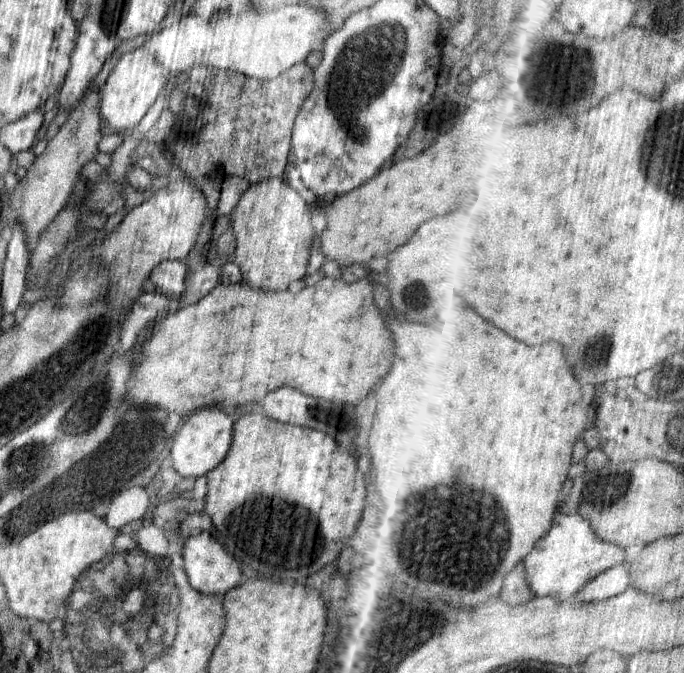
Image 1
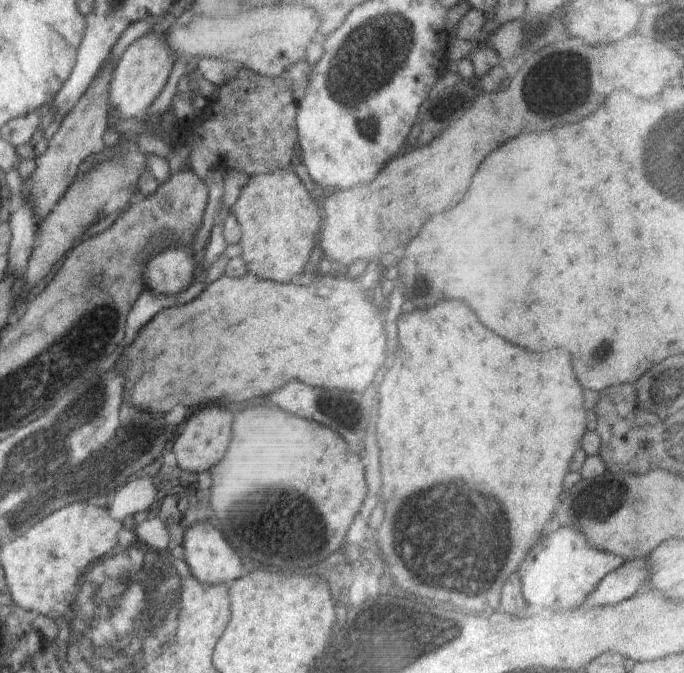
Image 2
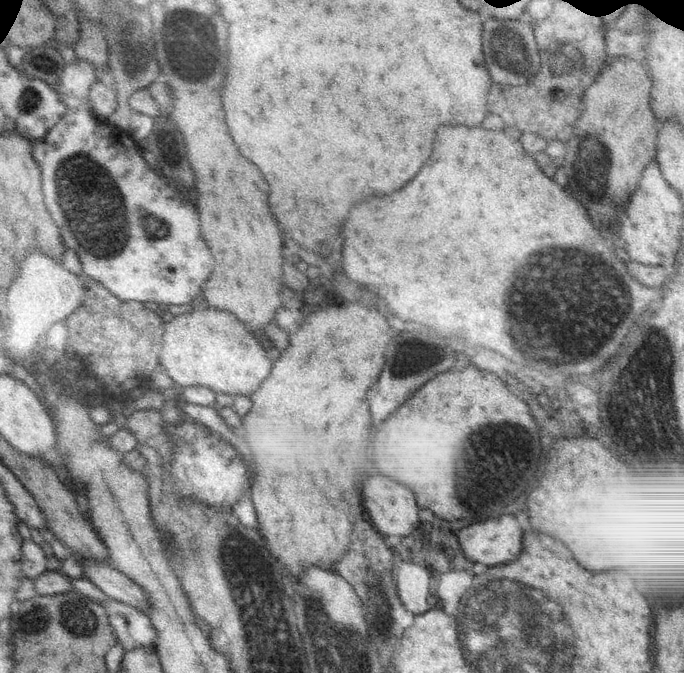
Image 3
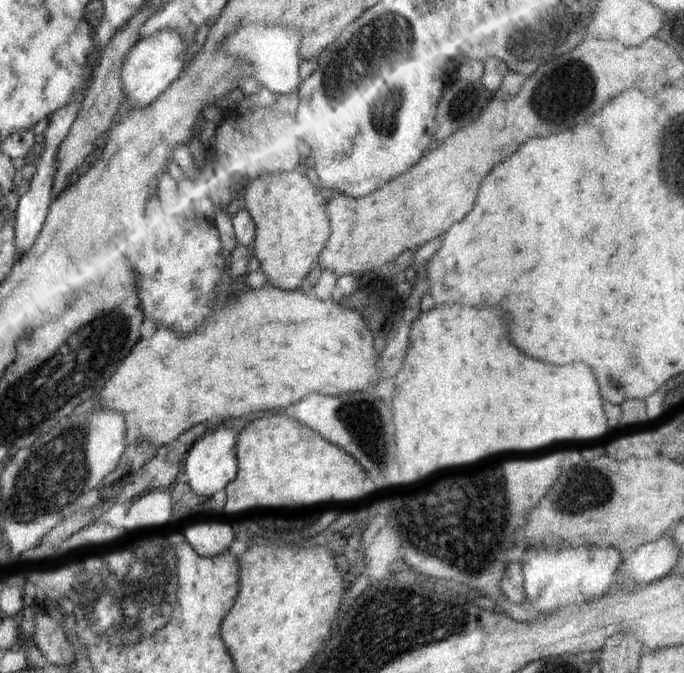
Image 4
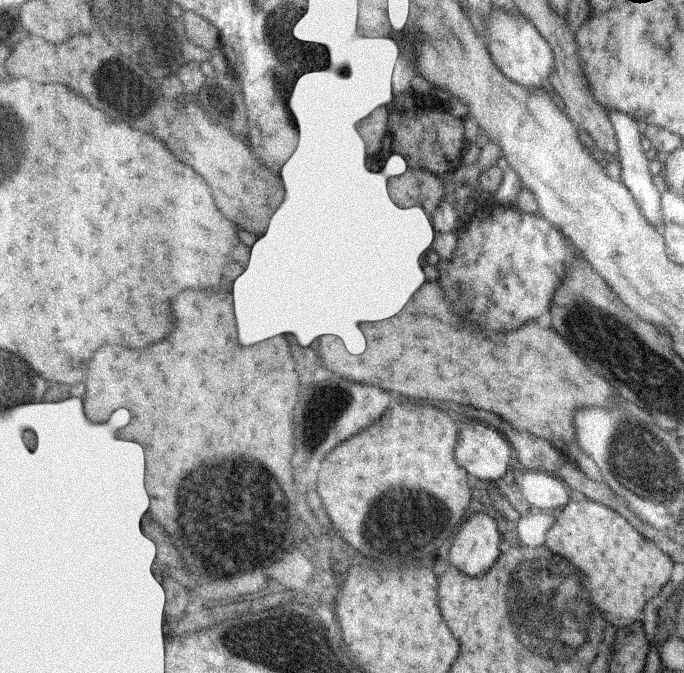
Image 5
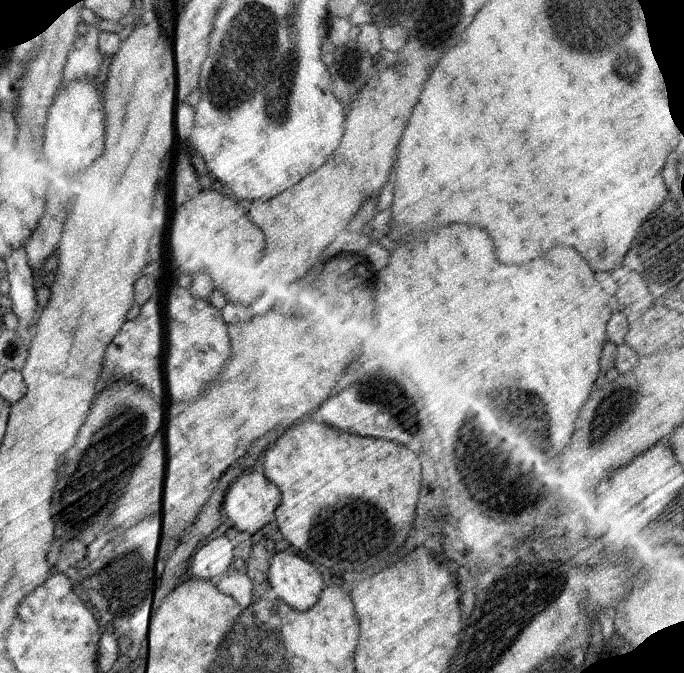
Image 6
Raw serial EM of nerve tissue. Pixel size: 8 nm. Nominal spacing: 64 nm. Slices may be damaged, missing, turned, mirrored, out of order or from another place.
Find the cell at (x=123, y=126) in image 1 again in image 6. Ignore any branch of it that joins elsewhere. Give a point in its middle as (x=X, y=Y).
(x=75, y=134)

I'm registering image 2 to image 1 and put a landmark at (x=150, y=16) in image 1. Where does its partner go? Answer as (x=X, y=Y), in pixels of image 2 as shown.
(x=152, y=9)

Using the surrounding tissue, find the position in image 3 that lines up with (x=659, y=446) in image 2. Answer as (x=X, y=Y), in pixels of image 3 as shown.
(x=561, y=83)

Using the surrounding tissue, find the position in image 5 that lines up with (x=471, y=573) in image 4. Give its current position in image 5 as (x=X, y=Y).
(x=212, y=590)

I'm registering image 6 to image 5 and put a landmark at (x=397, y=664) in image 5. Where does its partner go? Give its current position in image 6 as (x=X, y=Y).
(x=415, y=662)

